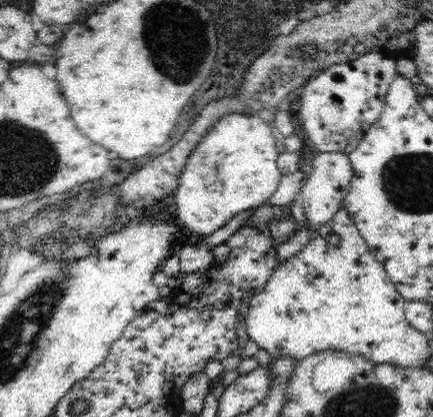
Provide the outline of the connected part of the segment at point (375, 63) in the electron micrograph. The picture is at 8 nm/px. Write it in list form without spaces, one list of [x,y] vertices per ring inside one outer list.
[[[371,52],[359,57],[353,63],[343,63],[328,66],[323,72],[315,74],[301,88],[300,101],[296,113],[301,116],[301,125],[307,139],[320,152],[341,152],[351,154],[364,139],[366,131],[381,117],[386,95],[391,83],[397,78],[396,59],[387,58],[380,52]]]

